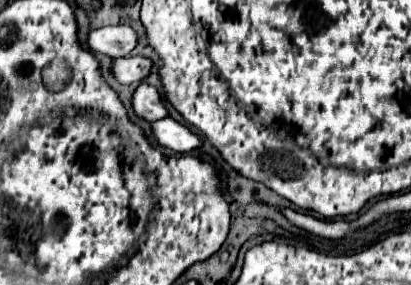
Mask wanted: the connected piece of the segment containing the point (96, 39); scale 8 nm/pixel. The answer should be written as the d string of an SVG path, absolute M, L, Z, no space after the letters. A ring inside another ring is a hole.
M128 25L102 27L102 29L94 29L90 33L88 45L90 45L90 49L94 49L98 53L118 59L118 57L128 57L132 53L132 49L138 45L138 35Z

